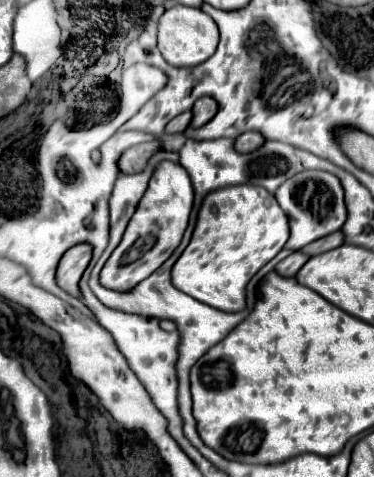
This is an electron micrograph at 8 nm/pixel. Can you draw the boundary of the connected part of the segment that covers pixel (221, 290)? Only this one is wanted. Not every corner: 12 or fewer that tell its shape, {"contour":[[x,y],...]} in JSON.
{"contour":[[266,189],[202,201],[172,283],[242,311],[248,281],[284,247]]}

